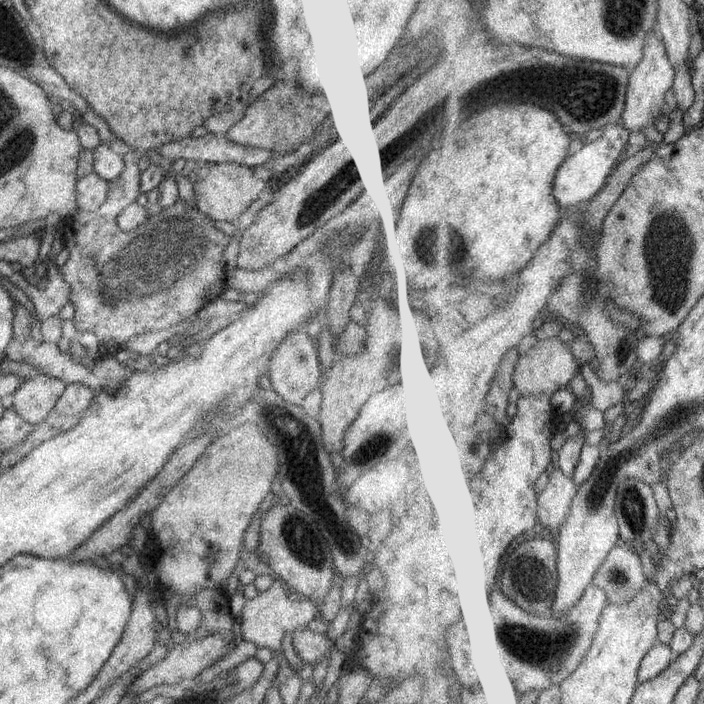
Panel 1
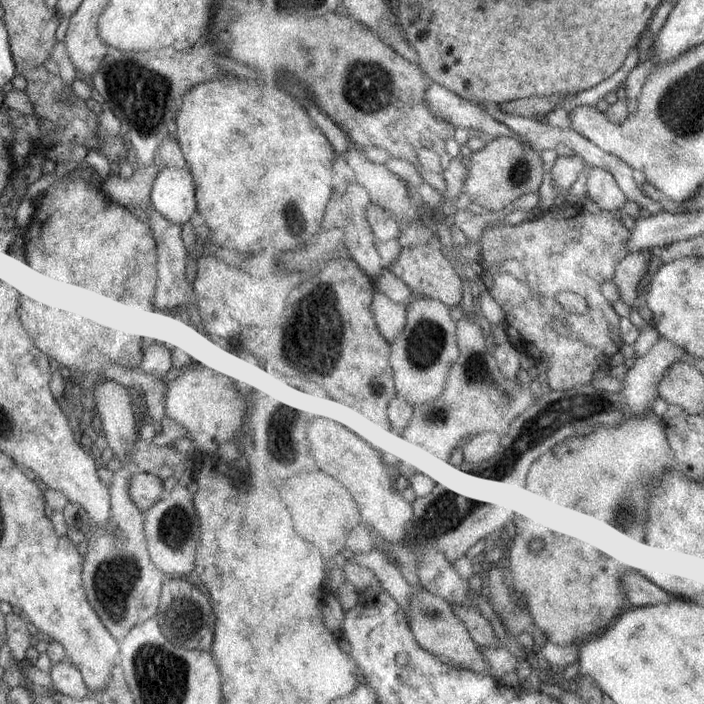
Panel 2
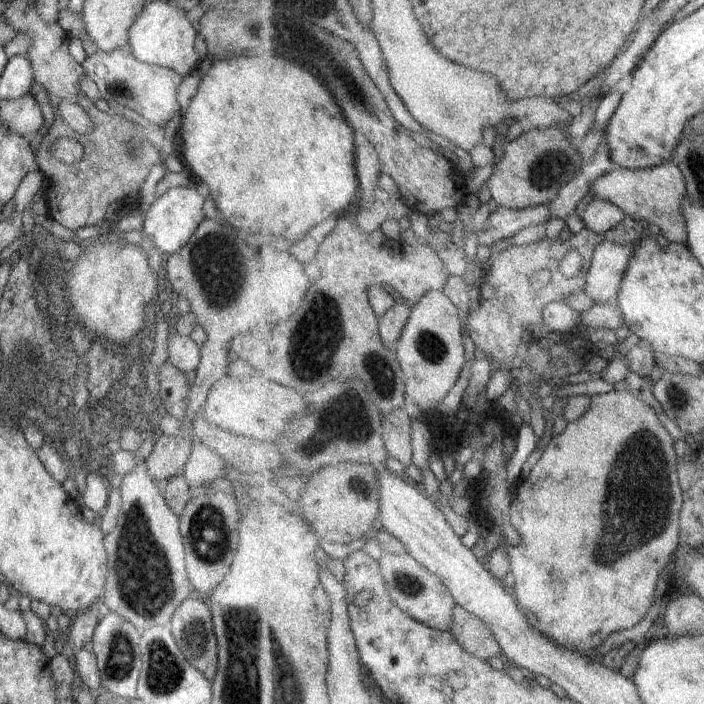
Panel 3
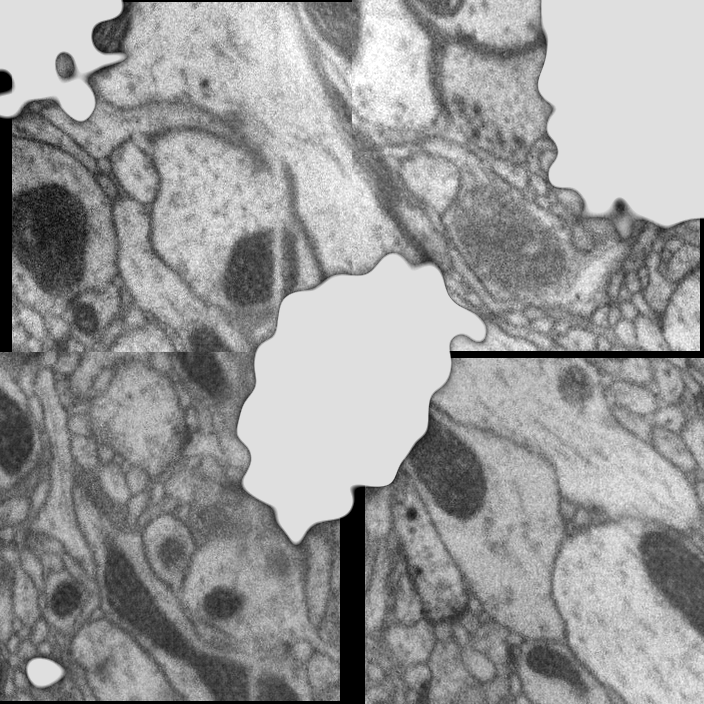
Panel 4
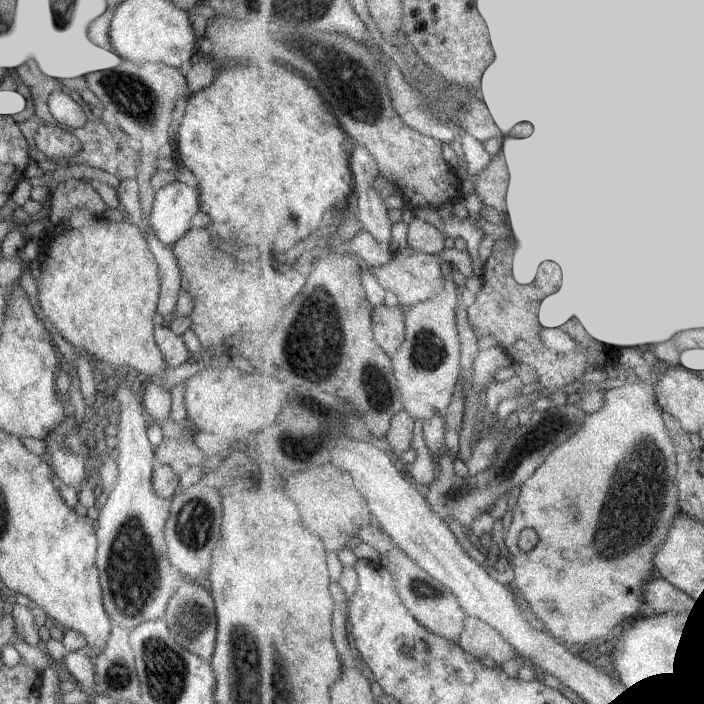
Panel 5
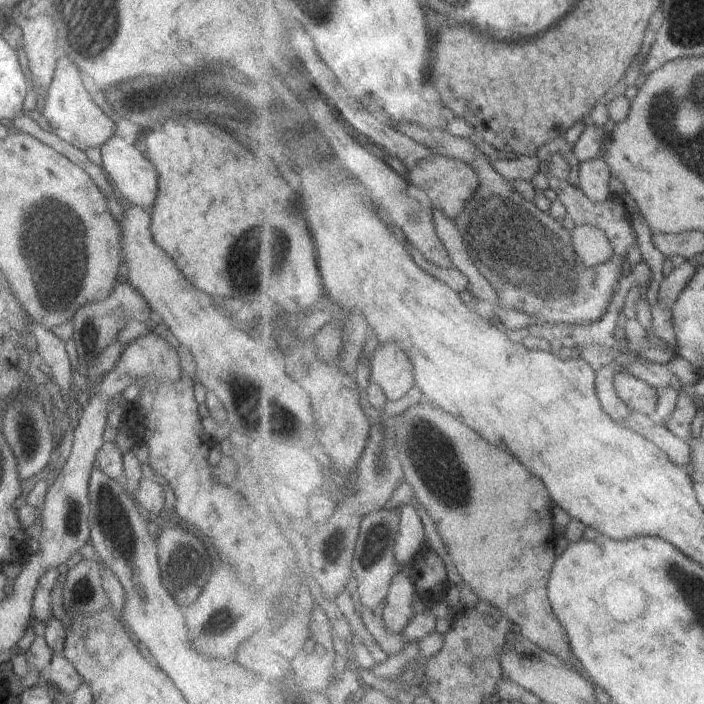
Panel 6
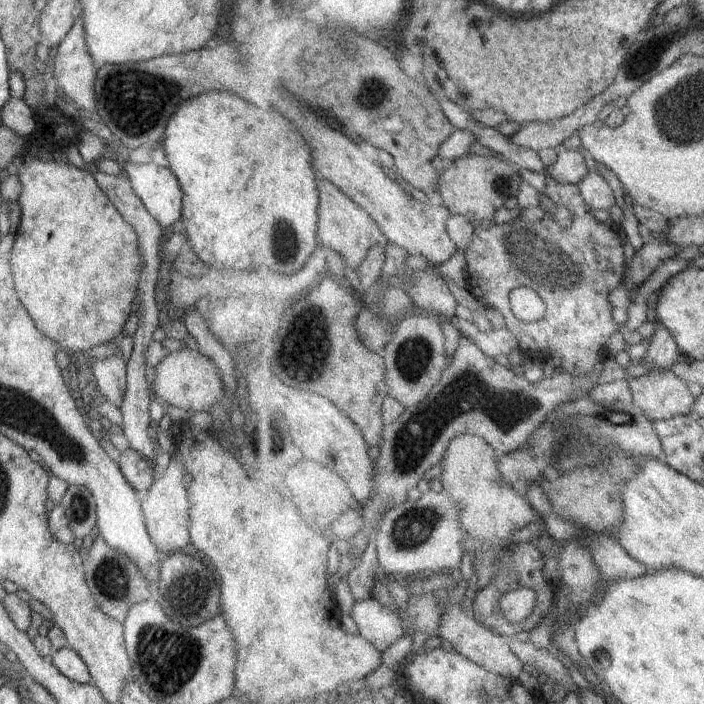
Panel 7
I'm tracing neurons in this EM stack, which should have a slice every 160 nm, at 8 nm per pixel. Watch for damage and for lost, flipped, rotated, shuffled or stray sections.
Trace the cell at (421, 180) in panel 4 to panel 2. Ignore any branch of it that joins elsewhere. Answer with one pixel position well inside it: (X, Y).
(507, 169)

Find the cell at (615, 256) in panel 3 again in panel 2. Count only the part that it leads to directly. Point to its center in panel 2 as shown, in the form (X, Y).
(663, 230)

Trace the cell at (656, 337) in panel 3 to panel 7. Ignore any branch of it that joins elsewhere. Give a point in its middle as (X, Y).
(701, 307)

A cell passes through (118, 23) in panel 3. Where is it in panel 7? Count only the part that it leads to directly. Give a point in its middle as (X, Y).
(74, 70)

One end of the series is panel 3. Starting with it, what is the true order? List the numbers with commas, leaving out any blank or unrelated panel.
3, 5, 2, 7, 1, 6, 4

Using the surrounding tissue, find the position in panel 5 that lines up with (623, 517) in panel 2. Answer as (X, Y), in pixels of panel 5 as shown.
(618, 528)

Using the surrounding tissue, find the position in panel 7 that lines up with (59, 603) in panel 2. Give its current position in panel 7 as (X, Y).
(65, 590)

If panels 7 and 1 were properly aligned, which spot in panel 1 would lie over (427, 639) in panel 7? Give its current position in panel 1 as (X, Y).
(264, 642)

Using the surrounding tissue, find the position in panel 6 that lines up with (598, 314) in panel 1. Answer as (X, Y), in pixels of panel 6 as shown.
(126, 320)

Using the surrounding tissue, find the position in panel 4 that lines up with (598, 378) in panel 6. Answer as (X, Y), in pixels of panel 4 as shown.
(610, 383)

